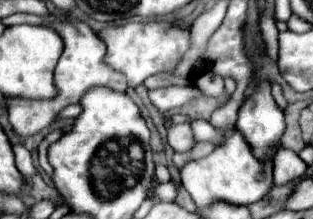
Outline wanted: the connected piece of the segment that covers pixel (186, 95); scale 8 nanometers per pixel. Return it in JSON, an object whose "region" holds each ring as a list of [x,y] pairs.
{"region":[[[166,86],[166,88],[154,88],[148,90],[148,100],[162,112],[172,110],[172,108],[180,108],[188,102],[192,102],[194,98],[200,98],[202,92],[196,86]]]}

